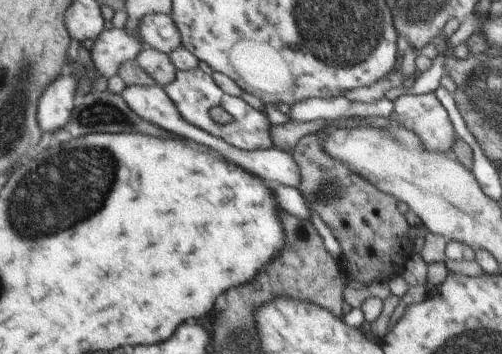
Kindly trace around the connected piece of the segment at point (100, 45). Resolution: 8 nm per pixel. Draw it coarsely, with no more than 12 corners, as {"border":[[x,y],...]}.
{"border":[[125,29],[102,30],[90,59],[107,80],[137,59],[145,42]]}

